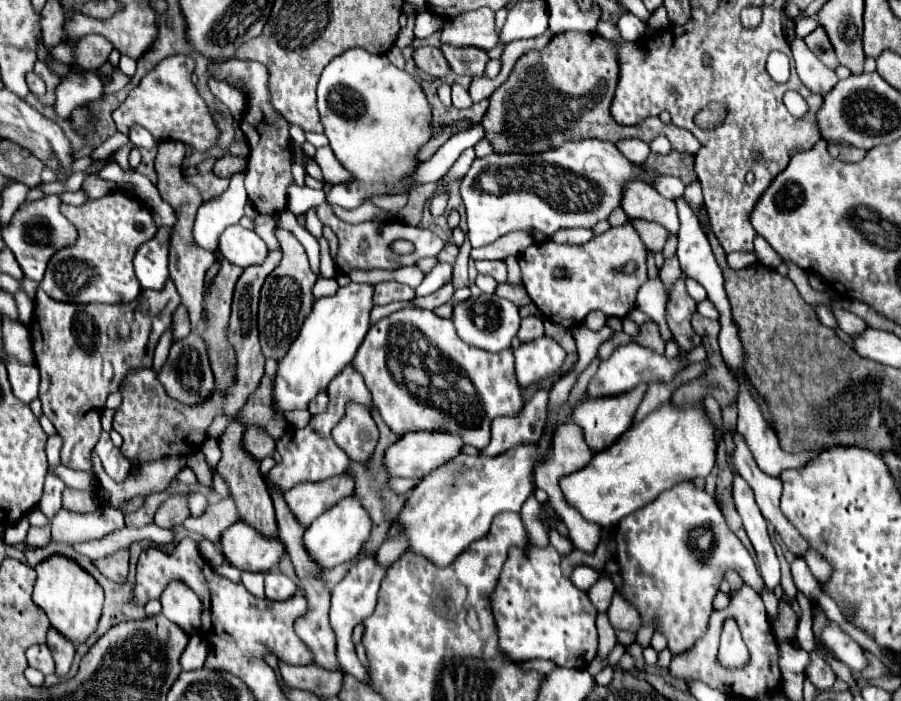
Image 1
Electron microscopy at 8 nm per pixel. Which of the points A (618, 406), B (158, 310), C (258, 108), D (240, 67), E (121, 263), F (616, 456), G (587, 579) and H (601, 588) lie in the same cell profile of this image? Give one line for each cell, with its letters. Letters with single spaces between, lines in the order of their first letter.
A
B
C D
E
F
G
H

